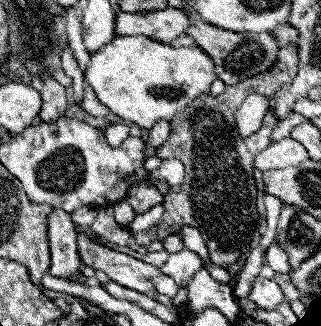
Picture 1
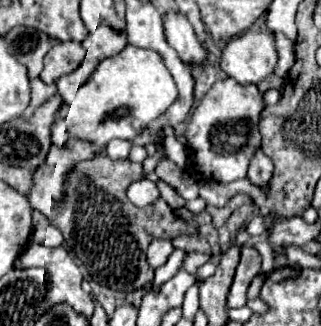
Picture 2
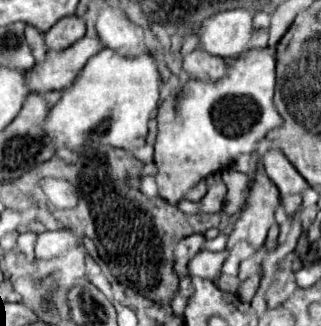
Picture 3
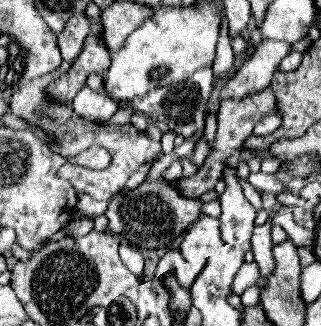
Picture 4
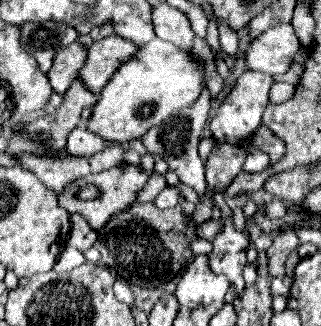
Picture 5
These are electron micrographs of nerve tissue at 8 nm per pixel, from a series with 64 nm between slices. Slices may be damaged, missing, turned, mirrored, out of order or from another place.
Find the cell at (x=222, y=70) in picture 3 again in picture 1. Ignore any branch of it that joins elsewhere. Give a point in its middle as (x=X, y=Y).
(x=52, y=95)

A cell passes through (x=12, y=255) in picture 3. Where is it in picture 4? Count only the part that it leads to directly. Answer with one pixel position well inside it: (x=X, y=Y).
(x=67, y=279)

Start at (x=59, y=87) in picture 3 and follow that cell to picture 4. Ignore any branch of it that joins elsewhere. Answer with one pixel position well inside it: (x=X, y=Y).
(x=121, y=20)

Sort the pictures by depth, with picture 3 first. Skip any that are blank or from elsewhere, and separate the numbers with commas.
3, 1, 2, 5, 4

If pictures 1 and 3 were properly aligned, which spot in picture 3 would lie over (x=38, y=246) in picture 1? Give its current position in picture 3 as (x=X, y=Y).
(x=302, y=157)

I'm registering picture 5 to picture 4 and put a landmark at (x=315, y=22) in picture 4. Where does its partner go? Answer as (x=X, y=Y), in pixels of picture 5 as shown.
(x=309, y=55)

